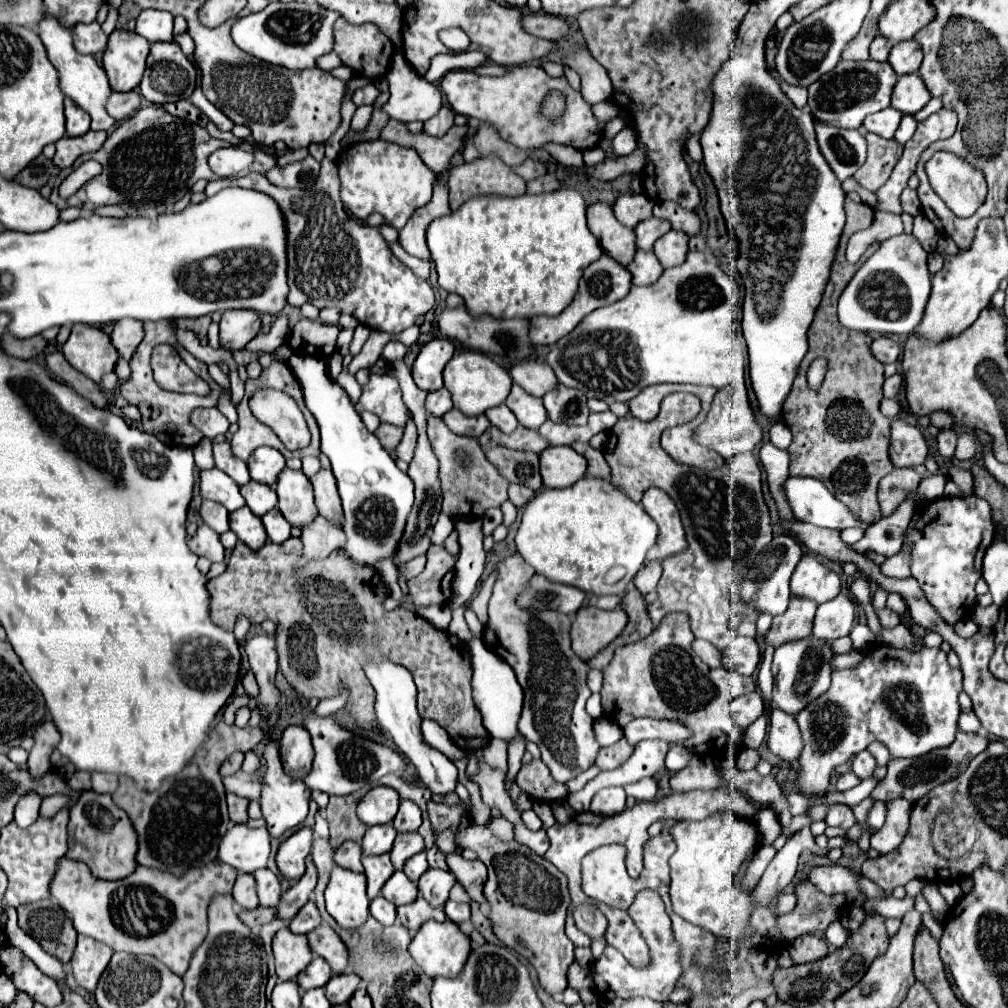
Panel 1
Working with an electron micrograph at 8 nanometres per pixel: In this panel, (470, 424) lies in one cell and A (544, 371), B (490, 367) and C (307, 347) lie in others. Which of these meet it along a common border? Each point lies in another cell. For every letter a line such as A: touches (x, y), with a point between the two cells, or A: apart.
A: apart
B: touches (464, 413)
C: apart

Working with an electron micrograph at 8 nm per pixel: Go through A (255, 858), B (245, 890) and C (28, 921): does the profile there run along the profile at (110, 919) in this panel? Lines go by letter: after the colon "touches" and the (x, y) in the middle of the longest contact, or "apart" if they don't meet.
A: touches (229, 864)
B: touches (234, 882)
C: touches (66, 914)

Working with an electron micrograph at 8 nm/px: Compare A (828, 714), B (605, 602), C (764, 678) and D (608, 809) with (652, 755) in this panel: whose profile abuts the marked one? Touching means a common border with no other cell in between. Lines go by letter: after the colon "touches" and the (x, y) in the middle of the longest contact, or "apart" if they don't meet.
A: apart
B: apart
C: apart
D: touches (601, 789)

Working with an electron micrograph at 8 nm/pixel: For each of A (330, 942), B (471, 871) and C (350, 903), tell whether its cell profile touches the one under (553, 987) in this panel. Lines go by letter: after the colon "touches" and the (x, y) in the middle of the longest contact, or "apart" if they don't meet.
A: apart
B: touches (485, 881)
C: apart

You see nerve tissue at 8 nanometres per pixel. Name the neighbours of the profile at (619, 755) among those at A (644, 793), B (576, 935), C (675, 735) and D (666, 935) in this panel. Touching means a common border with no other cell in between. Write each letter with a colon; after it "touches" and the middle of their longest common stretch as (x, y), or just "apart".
A: apart
B: apart
C: touches (628, 742)
D: apart

